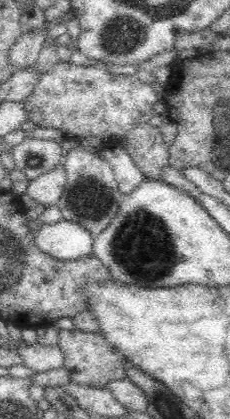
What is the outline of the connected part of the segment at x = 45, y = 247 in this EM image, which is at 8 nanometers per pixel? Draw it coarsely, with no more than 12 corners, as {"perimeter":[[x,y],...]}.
{"perimeter":[[65,219],[35,231],[57,261],[92,255],[87,227]]}

